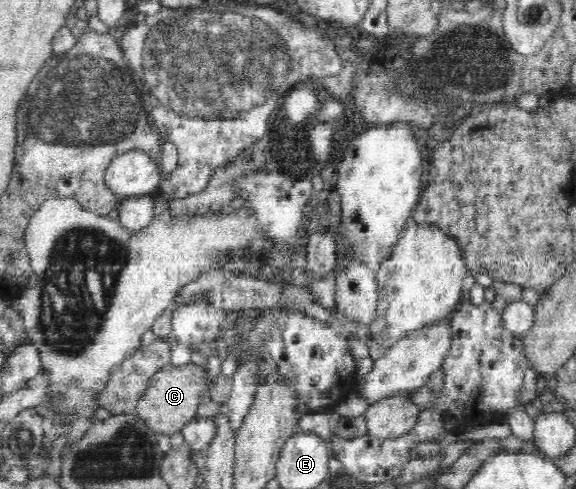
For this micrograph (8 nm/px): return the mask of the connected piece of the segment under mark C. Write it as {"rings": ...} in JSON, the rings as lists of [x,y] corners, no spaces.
{"rings":[[[193,362],[182,366],[170,365],[158,371],[152,379],[154,382],[148,387],[141,401],[136,407],[136,413],[146,420],[146,424],[168,436],[182,432],[185,425],[193,422],[201,402],[208,396],[209,373],[201,365]]]}

